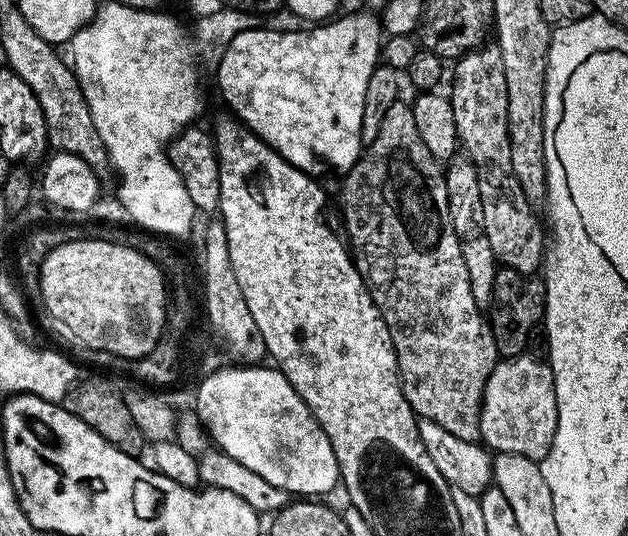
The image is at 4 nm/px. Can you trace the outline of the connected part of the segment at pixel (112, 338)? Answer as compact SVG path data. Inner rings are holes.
M100 237L100 239L73 238L67 243L57 245L57 249L50 251L39 265L38 294L40 296L43 295L43 303L47 306L48 313L51 314L57 322L64 323L85 346L91 347L90 350L92 352L104 351L119 361L124 359L145 359L158 348L165 334L165 324L169 310L169 294L167 295L167 291L169 292L169 283L165 278L165 272L154 259L138 251L134 245L128 245L126 242L116 241L106 237Z

